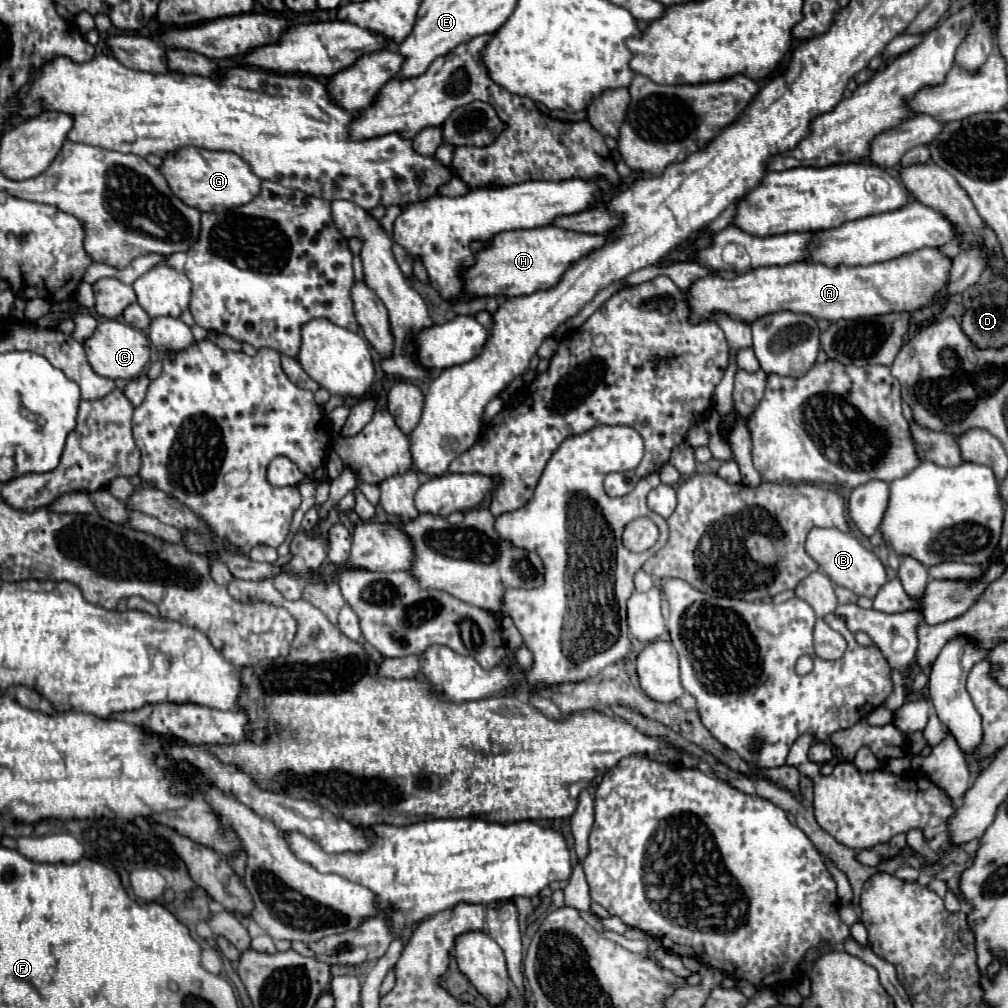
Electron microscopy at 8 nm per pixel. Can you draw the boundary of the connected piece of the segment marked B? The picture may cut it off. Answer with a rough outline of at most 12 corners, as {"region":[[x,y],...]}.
{"region":[[813,528],[805,550],[835,584],[873,598],[879,558],[851,534]]}

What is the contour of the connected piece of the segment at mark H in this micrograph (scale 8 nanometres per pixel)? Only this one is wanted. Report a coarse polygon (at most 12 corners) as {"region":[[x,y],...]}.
{"region":[[503,232],[465,272],[473,296],[553,288],[609,234]]}

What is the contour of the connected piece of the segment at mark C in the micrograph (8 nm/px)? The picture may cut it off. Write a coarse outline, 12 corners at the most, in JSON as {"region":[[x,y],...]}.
{"region":[[121,320],[85,340],[91,368],[111,380],[141,376],[147,336]]}

